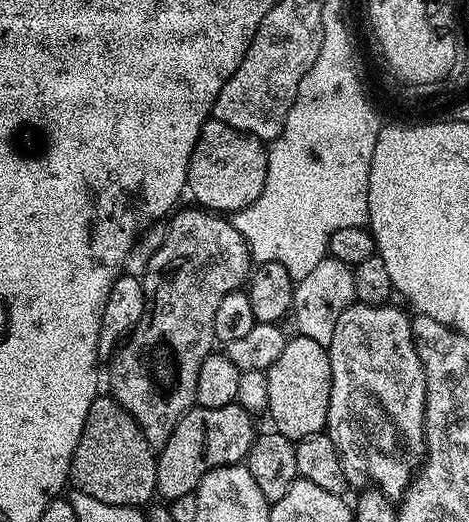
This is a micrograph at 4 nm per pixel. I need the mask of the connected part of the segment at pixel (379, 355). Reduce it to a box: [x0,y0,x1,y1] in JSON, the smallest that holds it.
[325,302,425,500]

